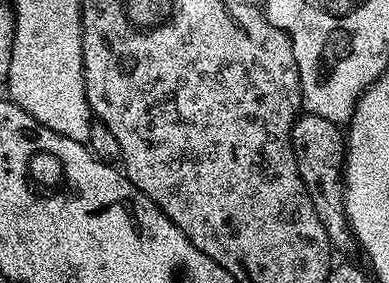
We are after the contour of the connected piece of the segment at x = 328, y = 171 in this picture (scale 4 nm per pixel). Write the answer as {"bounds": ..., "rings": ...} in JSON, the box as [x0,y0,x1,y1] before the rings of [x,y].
{"bounds":[292,111,354,254],"rings":[[[307,111],[297,117],[292,128],[294,163],[298,163],[298,175],[302,175],[302,183],[312,196],[314,211],[318,211],[318,219],[322,219],[322,227],[326,227],[328,242],[337,254],[354,249],[352,228],[348,226],[348,216],[344,210],[345,148],[346,133],[341,126],[330,123],[330,119],[322,119],[322,115]]]}

